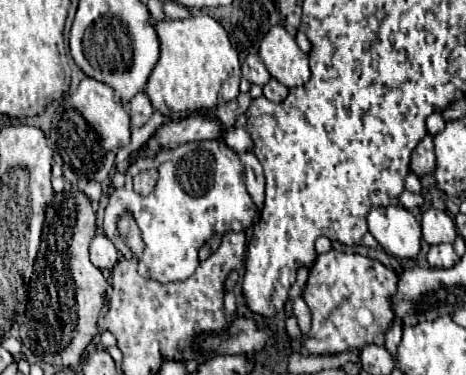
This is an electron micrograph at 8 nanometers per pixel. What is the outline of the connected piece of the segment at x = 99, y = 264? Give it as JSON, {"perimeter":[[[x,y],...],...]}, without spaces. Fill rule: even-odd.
{"perimeter":[[[105,233],[95,235],[95,239],[89,245],[89,251],[91,251],[91,263],[97,269],[113,269],[113,265],[119,259],[119,251],[115,249],[113,241],[105,237]]]}

